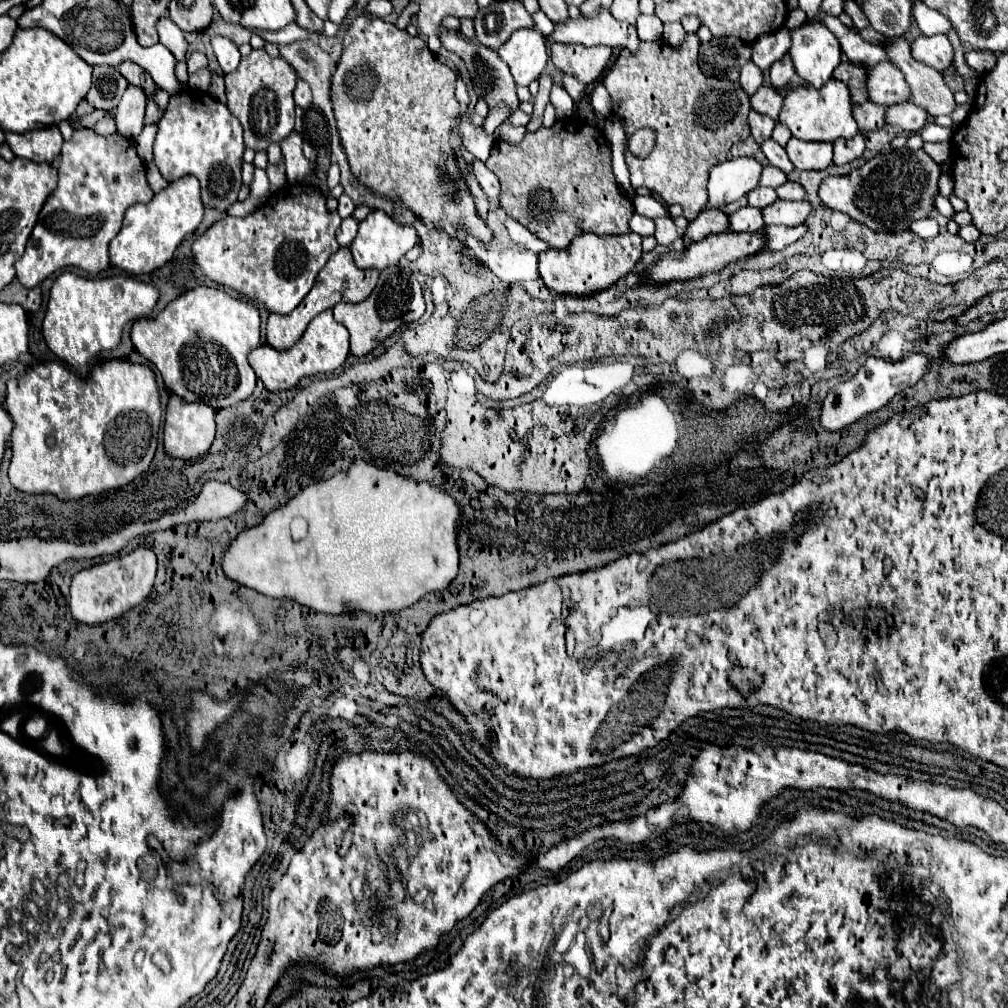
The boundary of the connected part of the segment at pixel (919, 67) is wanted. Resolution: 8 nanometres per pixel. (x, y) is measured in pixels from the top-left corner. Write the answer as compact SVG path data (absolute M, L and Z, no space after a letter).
M907 38L889 40L887 54L891 62L895 62L897 68L905 74L905 80L913 92L913 104L925 108L931 116L951 116L955 112L957 102L953 92L945 86L943 76L911 58L911 46Z

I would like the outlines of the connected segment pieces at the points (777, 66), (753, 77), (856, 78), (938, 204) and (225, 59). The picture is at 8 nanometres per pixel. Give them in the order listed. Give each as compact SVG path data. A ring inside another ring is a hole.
M785 54L781 60L777 60L771 66L771 86L777 90L783 90L789 84L789 80L793 78L793 74L795 74L795 70L793 70L791 58L789 58L789 54Z
M753 62L745 64L745 66L741 68L739 84L743 86L743 90L745 90L749 96L753 96L753 94L763 86L763 74L761 74L761 70L759 70Z
M841 62L835 72L835 80L845 82L851 88L851 98L855 104L865 104L867 100L867 72L865 66L861 64L851 64L851 62Z
M939 194L939 196L935 197L934 204L937 211L945 216L948 220L953 219L955 211L947 198Z
M213 36L211 44L213 44L213 50L217 54L217 60L219 60L219 66L221 66L223 74L235 72L235 68L239 66L239 60L241 60L239 48L225 36Z

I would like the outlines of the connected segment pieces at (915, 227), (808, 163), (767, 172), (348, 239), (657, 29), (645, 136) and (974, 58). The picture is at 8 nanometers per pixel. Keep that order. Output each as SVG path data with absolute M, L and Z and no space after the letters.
M935 218L915 220L915 222L911 222L911 230L913 230L913 232L917 232L923 240L929 240L929 238L939 236L939 224L935 222Z
M791 138L785 150L797 170L821 170L827 168L833 160L833 144L829 142L807 144L799 138Z
M765 166L763 172L761 172L761 180L759 180L759 186L769 186L769 188L777 188L781 184L787 182L787 174L781 172L779 168L775 166Z
M345 218L343 224L337 230L337 244L347 248L353 242L355 234L357 234L357 222L355 222L355 218Z
M641 16L637 20L637 26L641 26L641 28L637 28L639 38L649 40L649 42L659 40L661 34L663 34L663 24L661 24L661 20L657 16Z
M637 130L631 134L629 142L627 142L627 148L633 156L647 156L651 150L653 150L653 144L655 144L655 134L653 130Z
M971 50L965 54L967 64L977 70L981 76L985 76L987 72L991 72L997 64L997 54L989 52L989 50Z

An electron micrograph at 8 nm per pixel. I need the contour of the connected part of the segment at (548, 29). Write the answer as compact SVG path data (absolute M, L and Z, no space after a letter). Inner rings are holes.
M537 12L537 14L533 16L533 22L535 22L535 28L537 28L543 36L553 34L553 30L555 30L555 24L551 24L551 20L549 20L543 12Z

